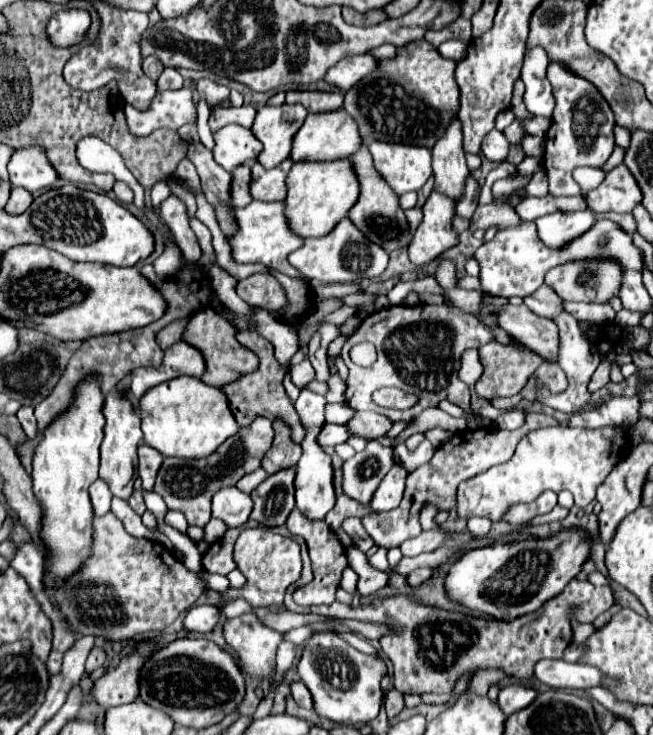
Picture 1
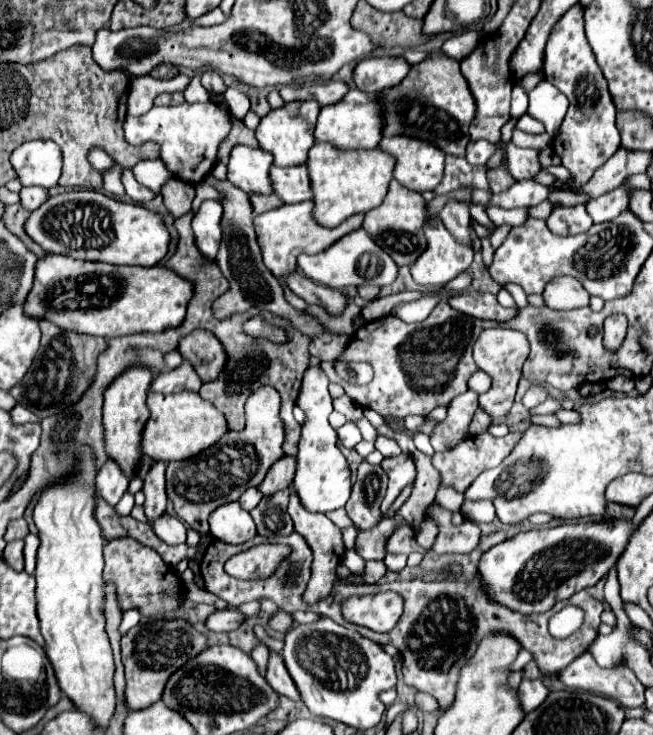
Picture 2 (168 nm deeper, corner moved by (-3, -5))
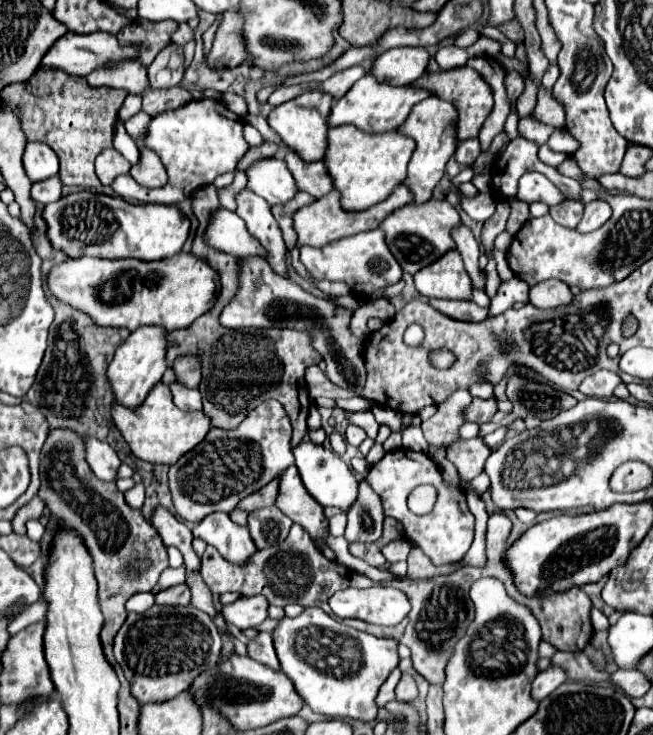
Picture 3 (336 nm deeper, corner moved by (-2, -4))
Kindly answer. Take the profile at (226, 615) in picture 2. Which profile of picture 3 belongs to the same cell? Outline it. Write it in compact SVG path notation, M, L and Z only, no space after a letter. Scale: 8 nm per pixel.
M257 595L257 597L241 597L231 605L223 607L223 617L227 623L239 627L239 629L249 629L257 627L263 619L267 619L267 599Z

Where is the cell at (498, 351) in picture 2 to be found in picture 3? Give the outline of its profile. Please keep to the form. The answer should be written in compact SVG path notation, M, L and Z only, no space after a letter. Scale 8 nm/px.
M491 397L491 399L473 399L471 407L465 411L467 415L467 421L473 421L473 423L487 423L491 421L491 417L497 413L497 397Z

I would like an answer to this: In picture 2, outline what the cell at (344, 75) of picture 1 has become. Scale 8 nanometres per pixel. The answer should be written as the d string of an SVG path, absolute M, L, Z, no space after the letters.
M368 58L354 68L354 82L364 92L382 92L384 88L398 86L410 70L410 64L402 58Z

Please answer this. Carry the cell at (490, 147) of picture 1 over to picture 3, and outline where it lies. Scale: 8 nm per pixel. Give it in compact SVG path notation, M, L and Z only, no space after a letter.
M467 139L467 141L463 141L463 143L457 145L455 159L457 159L461 165L469 167L469 165L479 157L479 153L481 153L479 141L477 141L477 139Z

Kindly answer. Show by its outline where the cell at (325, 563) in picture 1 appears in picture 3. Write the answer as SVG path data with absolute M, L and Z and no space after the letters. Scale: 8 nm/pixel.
M291 465L287 471L281 473L277 507L293 523L299 523L311 535L311 539L315 541L317 547L327 543L329 519L325 517L323 507L303 487L299 471L295 465Z

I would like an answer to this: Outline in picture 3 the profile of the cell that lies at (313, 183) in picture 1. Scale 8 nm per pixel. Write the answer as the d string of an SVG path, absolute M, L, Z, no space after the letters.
M339 125L327 133L327 149L323 163L333 179L333 187L341 193L345 211L365 211L367 207L387 199L391 191L405 179L407 163L415 151L413 139L391 133L363 133L353 125Z

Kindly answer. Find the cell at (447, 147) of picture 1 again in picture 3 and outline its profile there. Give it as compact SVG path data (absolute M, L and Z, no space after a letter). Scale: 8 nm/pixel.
M461 223L461 225L455 227L455 231L453 231L453 239L455 239L457 251L459 251L461 257L463 257L465 269L467 269L473 285L483 289L483 287L485 287L485 281L481 279L481 269L479 269L479 255L481 255L481 251L479 251L479 243L477 243L477 239L473 237L471 229Z

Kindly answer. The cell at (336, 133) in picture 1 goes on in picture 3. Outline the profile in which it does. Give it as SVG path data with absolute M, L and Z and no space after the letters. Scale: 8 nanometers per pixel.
M365 75L363 79L359 79L351 91L347 91L347 95L343 95L339 101L333 103L331 107L331 115L327 119L329 127L339 127L343 123L355 125L361 131L375 131L375 133L383 133L383 131L395 131L409 115L411 107L417 105L419 101L427 99L431 93L425 89L413 89L413 87L393 87L393 85L385 85L385 83L377 83L373 75Z

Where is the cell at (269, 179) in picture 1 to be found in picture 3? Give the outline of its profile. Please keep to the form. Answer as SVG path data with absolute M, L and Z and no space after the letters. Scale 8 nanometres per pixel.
M287 151L285 163L287 163L287 167L295 179L297 191L305 191L317 199L317 197L327 195L333 189L331 177L329 177L323 161L303 163L293 151Z

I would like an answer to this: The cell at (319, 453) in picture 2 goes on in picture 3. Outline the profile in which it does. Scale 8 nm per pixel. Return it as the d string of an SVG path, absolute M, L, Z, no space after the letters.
M303 441L293 449L295 465L299 469L299 475L303 479L303 485L307 487L309 495L323 507L339 507L347 511L351 503L357 497L357 479L353 477L353 471L349 465L341 461L341 457L335 451L327 451L323 445L315 445L313 441Z

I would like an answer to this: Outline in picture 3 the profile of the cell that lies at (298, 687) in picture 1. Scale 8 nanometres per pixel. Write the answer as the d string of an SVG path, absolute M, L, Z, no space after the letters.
M261 631L259 637L249 643L247 651L249 651L251 659L261 661L263 665L269 665L275 671L281 669L281 665L277 661L277 655L275 655L275 649L273 649L273 637L271 637L271 633L263 633Z

